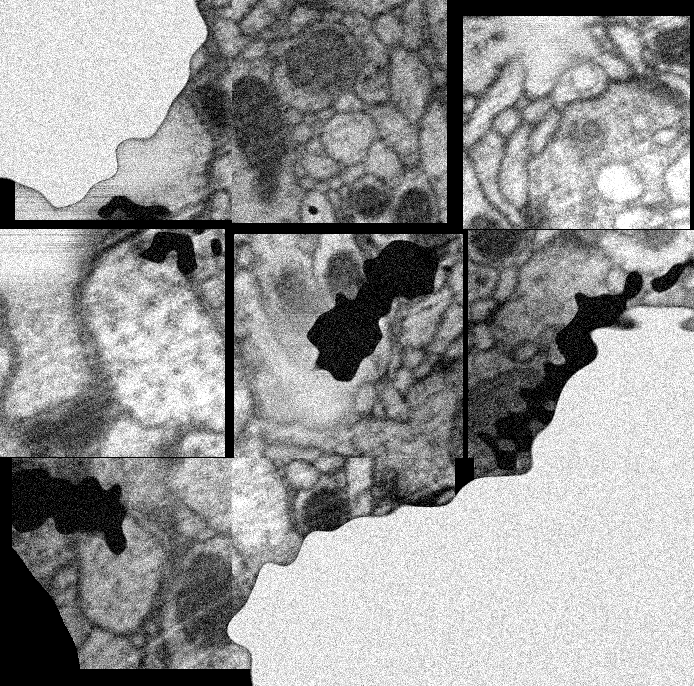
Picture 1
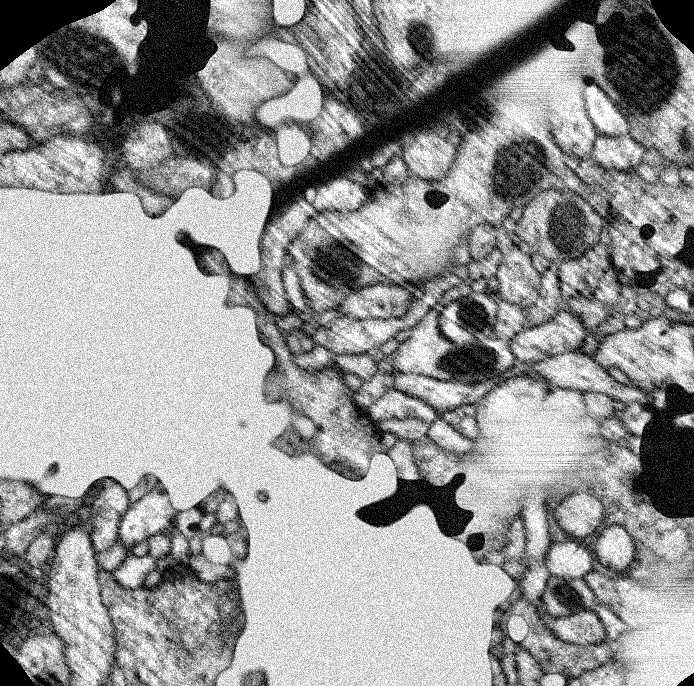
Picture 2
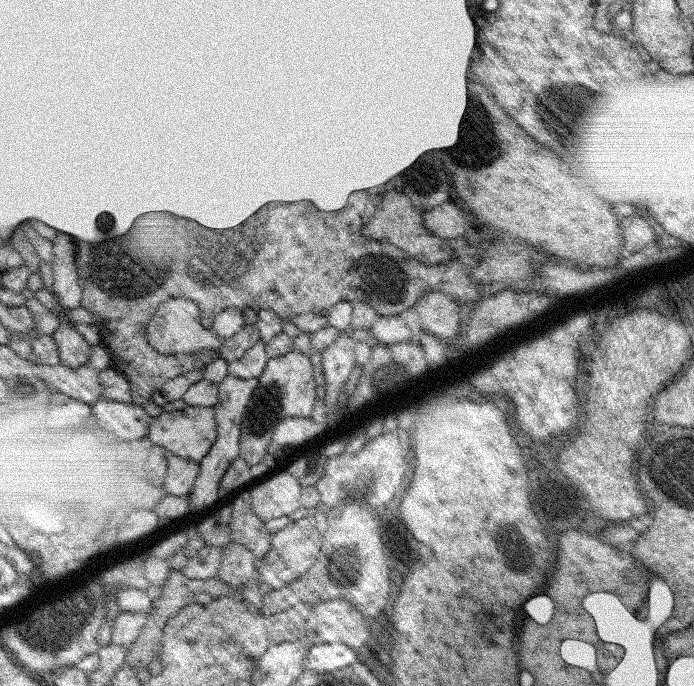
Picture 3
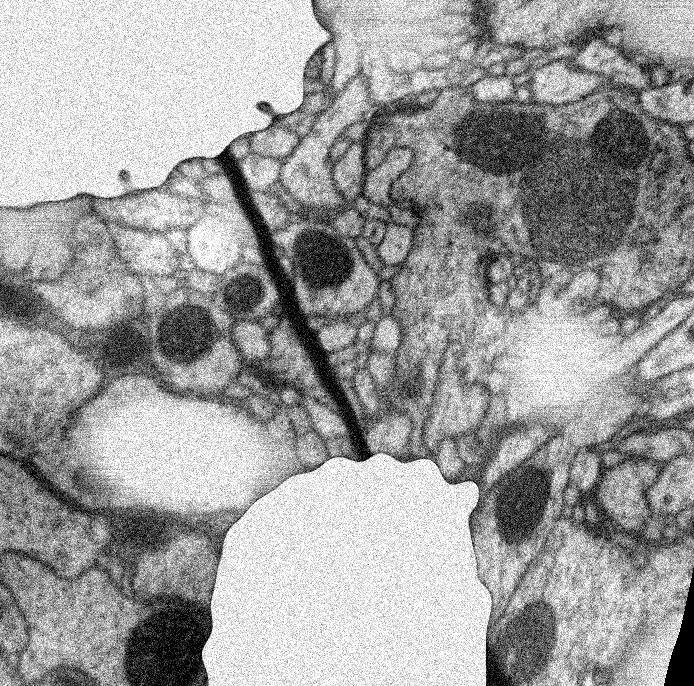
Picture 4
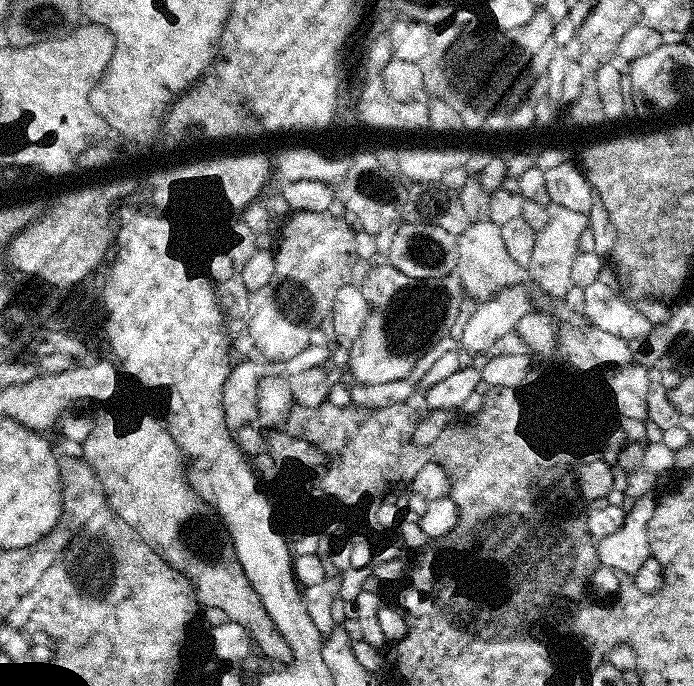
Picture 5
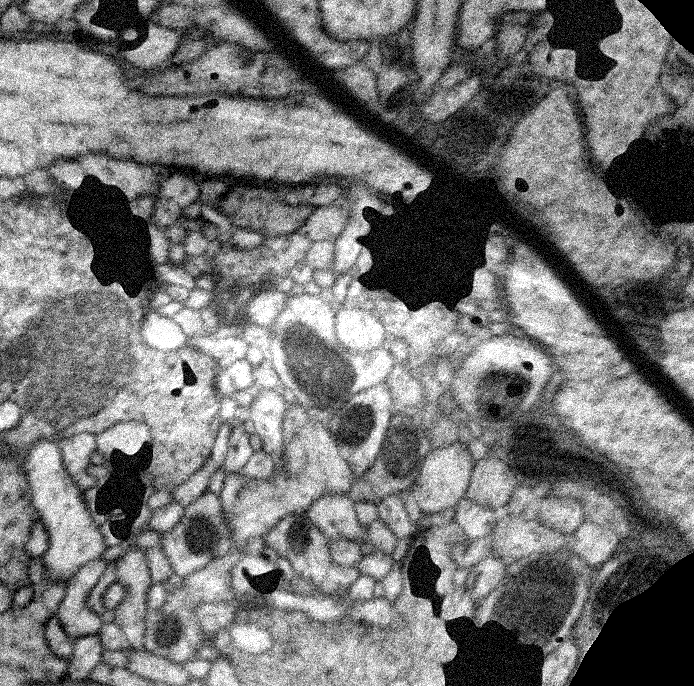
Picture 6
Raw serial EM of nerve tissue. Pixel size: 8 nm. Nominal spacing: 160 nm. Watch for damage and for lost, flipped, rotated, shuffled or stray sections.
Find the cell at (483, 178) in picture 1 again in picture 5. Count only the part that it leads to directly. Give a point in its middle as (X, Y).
(519, 239)

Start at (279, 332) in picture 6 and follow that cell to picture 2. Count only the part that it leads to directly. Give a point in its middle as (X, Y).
(426, 351)

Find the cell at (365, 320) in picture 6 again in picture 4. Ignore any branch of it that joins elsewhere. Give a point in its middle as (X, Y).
(336, 335)

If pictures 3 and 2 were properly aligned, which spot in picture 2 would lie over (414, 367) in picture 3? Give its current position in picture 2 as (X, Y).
(293, 256)

